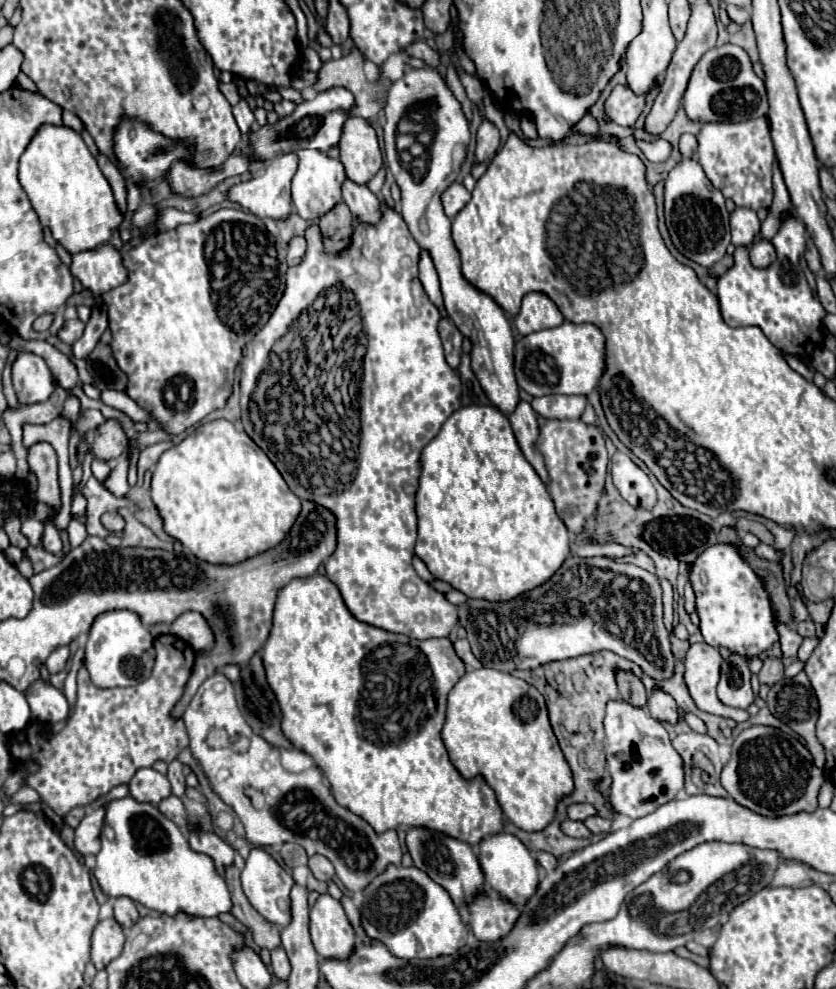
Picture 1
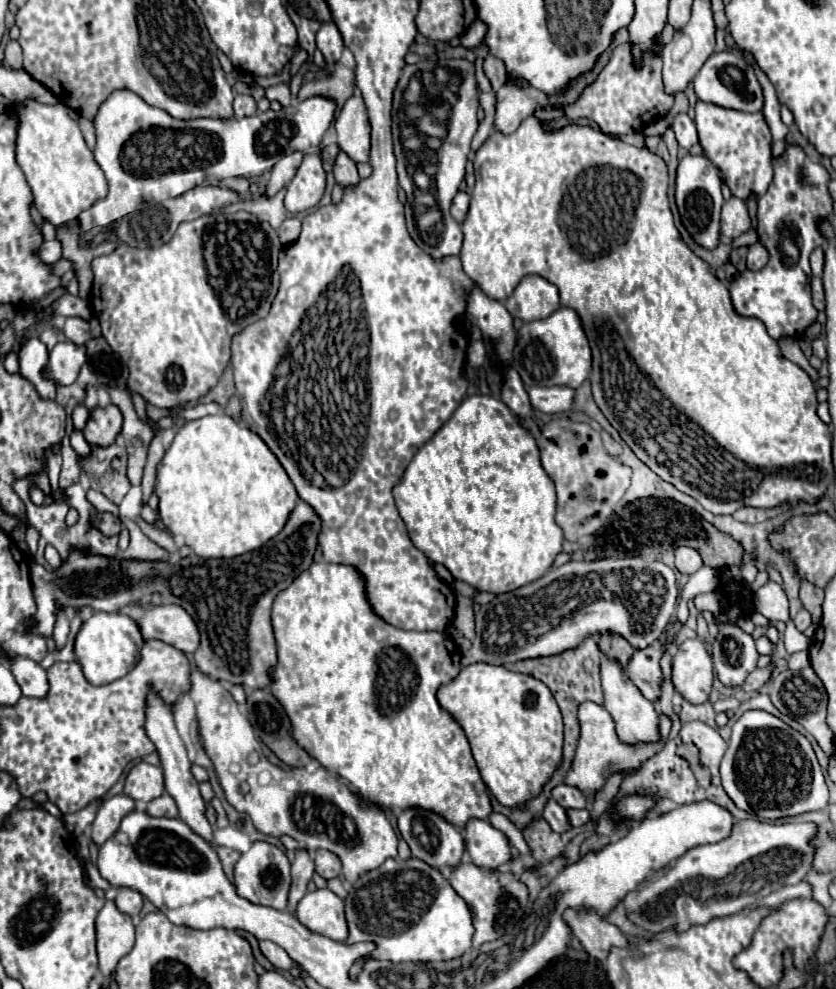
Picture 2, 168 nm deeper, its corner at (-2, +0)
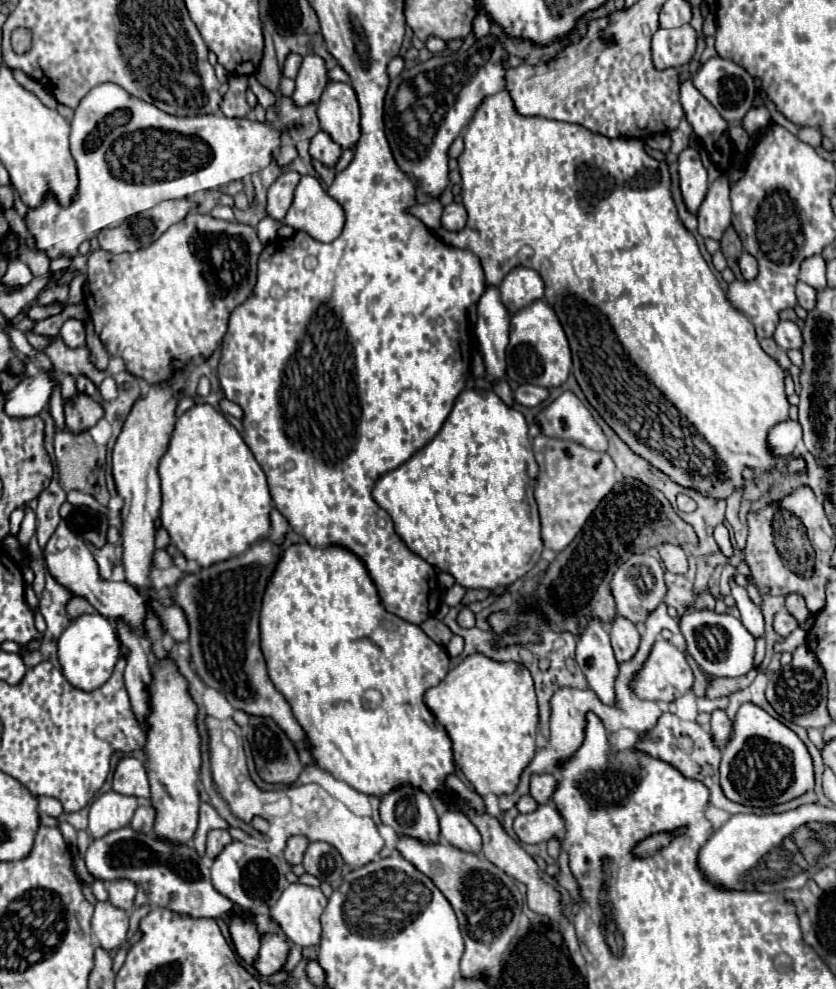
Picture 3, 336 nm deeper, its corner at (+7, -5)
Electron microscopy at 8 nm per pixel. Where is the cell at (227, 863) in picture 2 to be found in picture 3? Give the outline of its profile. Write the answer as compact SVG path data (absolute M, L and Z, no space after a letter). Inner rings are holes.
M212 830L208 832L208 844L206 844L206 856L210 860L216 860L216 856L224 850L224 846L228 846L232 842L228 830Z

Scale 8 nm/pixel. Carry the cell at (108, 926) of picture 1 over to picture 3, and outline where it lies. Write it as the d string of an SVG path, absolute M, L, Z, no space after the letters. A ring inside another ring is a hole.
M96 902L92 916L92 932L100 948L106 952L116 950L126 942L128 932L128 914L118 910L110 902Z

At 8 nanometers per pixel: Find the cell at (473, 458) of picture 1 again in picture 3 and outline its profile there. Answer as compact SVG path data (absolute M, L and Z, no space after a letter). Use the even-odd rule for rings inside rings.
M466 390L462 392L456 402L454 402L454 408L450 412L450 416L446 418L444 426L440 428L438 436L428 442L420 452L416 452L408 462L404 462L402 466L398 466L396 470L388 472L386 476L382 476L378 480L378 484L374 486L374 500L378 502L380 508L384 508L392 522L394 522L394 530L396 534L402 538L402 542L416 554L420 556L422 560L426 560L428 564L436 566L440 572L448 572L454 576L454 580L464 586L464 588L484 588L484 590L494 590L496 586L506 586L506 584L512 584L516 582L518 578L526 576L532 566L540 560L540 554L544 550L544 542L542 542L542 536L540 536L540 518L538 518L538 506L536 506L536 500L534 500L534 478L538 474L538 465L536 463L534 454L532 454L532 444L528 440L528 426L526 426L526 420L524 416L514 410L514 408L508 408L492 390L486 390L486 392L478 392L478 390Z

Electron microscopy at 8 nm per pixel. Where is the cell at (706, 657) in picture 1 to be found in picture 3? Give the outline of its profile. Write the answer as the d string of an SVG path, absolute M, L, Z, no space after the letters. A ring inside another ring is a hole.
M658 638L656 644L652 646L652 652L644 664L644 668L640 670L638 678L634 680L634 690L640 698L646 700L662 700L662 702L674 702L680 696L688 694L692 690L694 684L694 672L688 664L688 658L684 652L680 652L674 644L670 644L664 638Z

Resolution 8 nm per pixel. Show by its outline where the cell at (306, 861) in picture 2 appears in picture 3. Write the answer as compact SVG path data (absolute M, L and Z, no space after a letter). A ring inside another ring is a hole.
M290 838L288 844L286 844L286 850L284 850L284 860L288 866L298 866L304 858L304 852L306 852L306 838Z

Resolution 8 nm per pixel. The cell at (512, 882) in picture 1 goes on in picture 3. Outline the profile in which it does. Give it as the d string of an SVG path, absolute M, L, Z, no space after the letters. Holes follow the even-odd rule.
M448 810L440 816L440 834L448 844L462 852L482 852L482 836L478 828L460 810Z

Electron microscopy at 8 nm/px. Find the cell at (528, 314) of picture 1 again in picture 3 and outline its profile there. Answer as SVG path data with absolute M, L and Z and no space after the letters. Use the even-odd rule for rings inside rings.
M514 268L504 280L502 280L502 302L508 310L508 314L516 314L518 310L530 306L530 302L544 298L544 282L538 272L530 268Z

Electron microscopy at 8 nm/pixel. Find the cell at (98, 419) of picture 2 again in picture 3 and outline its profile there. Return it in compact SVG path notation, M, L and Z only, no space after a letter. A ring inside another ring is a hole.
M78 394L68 404L64 404L64 414L66 414L68 430L80 434L92 428L104 416L104 410L96 400Z

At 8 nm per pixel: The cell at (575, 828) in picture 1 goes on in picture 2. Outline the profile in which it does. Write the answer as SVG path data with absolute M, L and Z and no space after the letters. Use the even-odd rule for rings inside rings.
M549 799L549 801L545 803L543 819L551 825L553 831L563 833L563 831L571 829L571 825L569 825L569 821L567 821L567 815L565 815L565 809L563 809L555 799Z

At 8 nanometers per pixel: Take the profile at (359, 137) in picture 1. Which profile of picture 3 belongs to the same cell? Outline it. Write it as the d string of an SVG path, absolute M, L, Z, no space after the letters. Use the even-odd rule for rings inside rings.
M328 82L318 100L318 118L324 132L344 150L356 146L360 138L360 112L356 92L350 84Z

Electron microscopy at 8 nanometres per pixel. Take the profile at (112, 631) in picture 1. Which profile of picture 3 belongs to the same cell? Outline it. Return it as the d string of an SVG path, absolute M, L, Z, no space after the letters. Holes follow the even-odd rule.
M84 614L72 620L72 624L62 632L58 640L58 660L62 666L62 674L72 686L86 692L96 690L110 678L120 654L122 644L118 638L118 630L102 614Z

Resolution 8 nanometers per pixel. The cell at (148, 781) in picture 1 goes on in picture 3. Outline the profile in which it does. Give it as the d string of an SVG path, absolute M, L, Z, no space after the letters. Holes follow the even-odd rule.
M134 756L122 758L116 766L112 788L120 794L148 800L150 798L150 782L148 782L148 772L144 768L144 762L140 762Z

